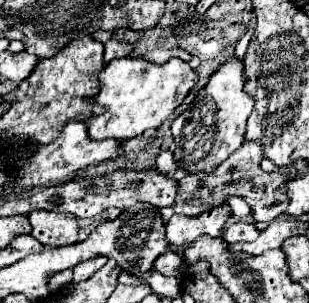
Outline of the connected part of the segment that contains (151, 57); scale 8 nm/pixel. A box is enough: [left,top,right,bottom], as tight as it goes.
[144,49,192,65]

